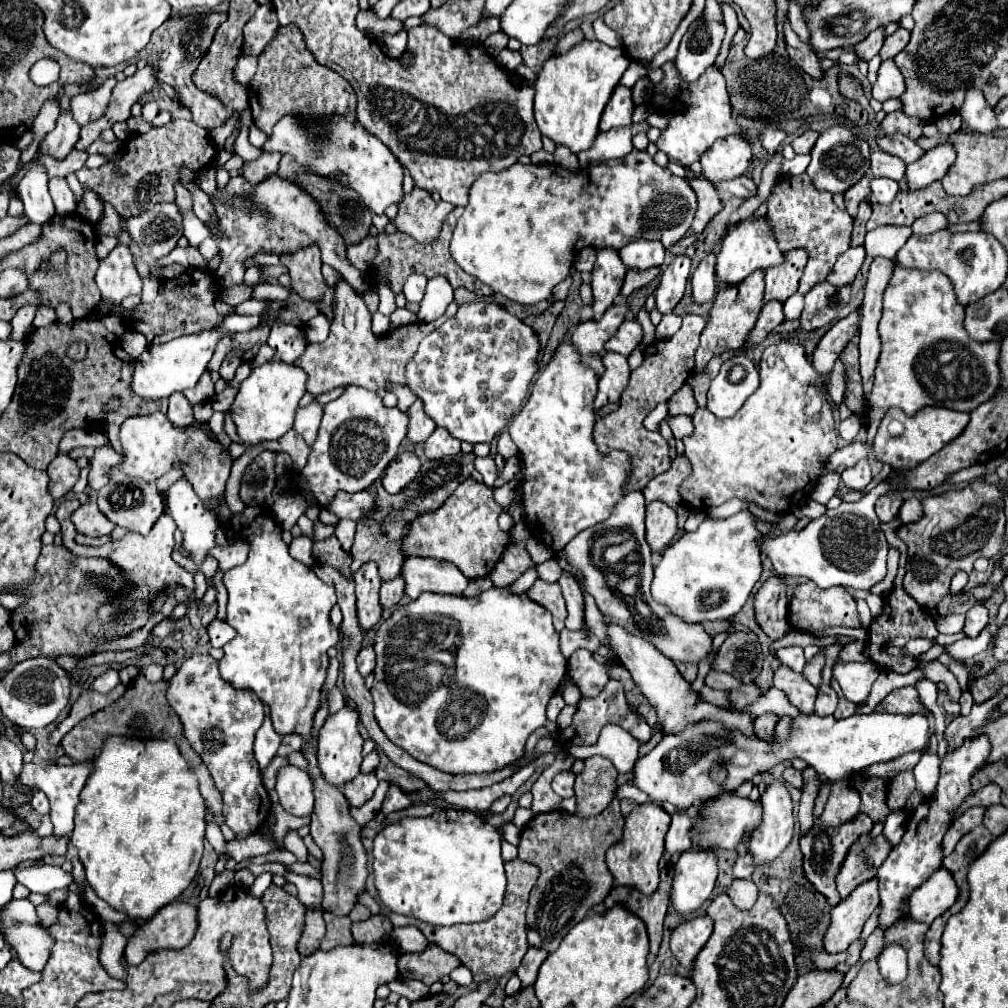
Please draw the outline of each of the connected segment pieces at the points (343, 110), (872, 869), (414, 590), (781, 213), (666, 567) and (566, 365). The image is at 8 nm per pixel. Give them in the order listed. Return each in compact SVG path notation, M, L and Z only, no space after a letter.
M295 26L279 28L269 48L261 52L259 66L249 84L249 90L251 90L249 108L253 112L253 122L265 134L271 134L277 120L291 112L303 116L315 116L315 118L341 114L349 122L357 120L355 116L357 98L351 84L345 78L341 78L337 72L317 64L313 54L305 48L303 36Z
M863 834L849 850L845 864L841 866L841 872L837 876L837 890L841 898L845 900L859 884L871 880L877 874L877 868L885 862L885 856L889 854L889 842L883 836L877 836L875 840L869 838L869 834Z
M407 558L401 566L405 594L415 600L423 592L461 594L469 580L453 566L433 558Z
M783 174L779 178L779 186L769 194L765 202L767 202L765 218L769 222L769 228L781 252L786 254L793 249L804 248L809 254L809 260L797 290L799 294L805 296L817 282L823 282L827 278L839 254L843 254L849 248L853 220L845 210L833 204L829 192L821 192L813 188L813 182L809 180L807 174L801 174L801 176Z
M743 510L729 518L705 518L695 532L683 534L675 544L671 544L655 568L653 578L653 598L687 622L703 622L703 620L727 620L733 618L743 604L747 602L755 582L761 578L763 564L761 564L761 552L757 540L761 540L763 534L755 528L755 518L751 512Z
M565 334L553 358L535 380L521 412L513 418L509 426L509 434L525 460L525 482L521 482L525 524L531 536L537 542L551 548L553 552L561 552L569 544L569 540L577 536L581 530L603 522L611 514L617 500L623 498L621 488L629 476L631 462L625 452L611 452L607 456L597 452L597 446L593 442L595 394L597 394L597 374L581 364L581 356L571 342L571 334Z

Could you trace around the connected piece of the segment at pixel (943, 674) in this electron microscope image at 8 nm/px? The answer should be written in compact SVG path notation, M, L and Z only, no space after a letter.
M934 660L926 664L920 664L918 666L922 670L927 679L932 682L943 682L946 684L946 692L953 698L953 700L959 700L962 690L955 676L950 672L939 660Z

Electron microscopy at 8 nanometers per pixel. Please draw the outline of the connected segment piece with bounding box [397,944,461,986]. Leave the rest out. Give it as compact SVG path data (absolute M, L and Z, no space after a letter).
M429 944L429 948L423 954L401 954L397 968L403 978L421 980L425 986L431 986L441 976L447 976L459 964L461 962L457 956L443 952L435 944Z

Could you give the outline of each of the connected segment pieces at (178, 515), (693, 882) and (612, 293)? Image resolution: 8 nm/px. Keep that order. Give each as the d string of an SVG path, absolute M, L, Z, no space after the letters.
M179 478L175 484L171 484L167 490L161 492L163 504L165 504L165 514L169 514L177 528L183 532L183 548L191 552L193 562L203 562L207 558L207 550L215 546L215 530L219 526L217 516L205 508L205 504L199 500L199 496L193 492L193 486L185 480Z
M713 850L683 852L675 864L671 904L681 914L691 914L711 898L717 880L717 854Z
M603 248L597 252L597 262L593 268L591 278L591 290L593 290L593 320L599 320L603 312L615 302L623 278L625 278L625 266L619 258L617 250Z

